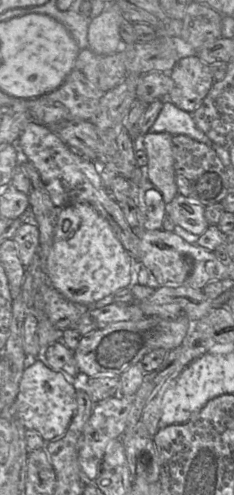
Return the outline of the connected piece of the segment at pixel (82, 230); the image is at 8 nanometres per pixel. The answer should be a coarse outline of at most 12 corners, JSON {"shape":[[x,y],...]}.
{"shape":[[87,203],[58,215],[51,286],[93,305],[129,287],[132,257]]}

